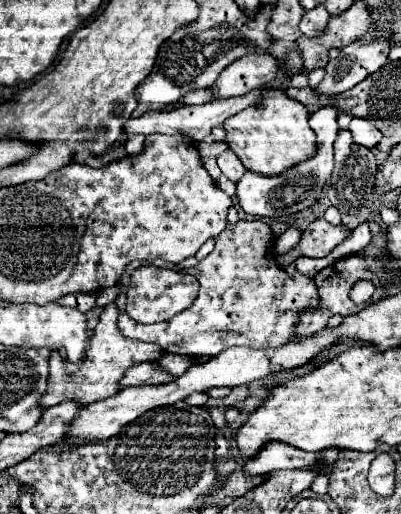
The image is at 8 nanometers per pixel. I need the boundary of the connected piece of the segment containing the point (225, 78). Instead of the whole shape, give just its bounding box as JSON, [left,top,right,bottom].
[213,54,277,100]

